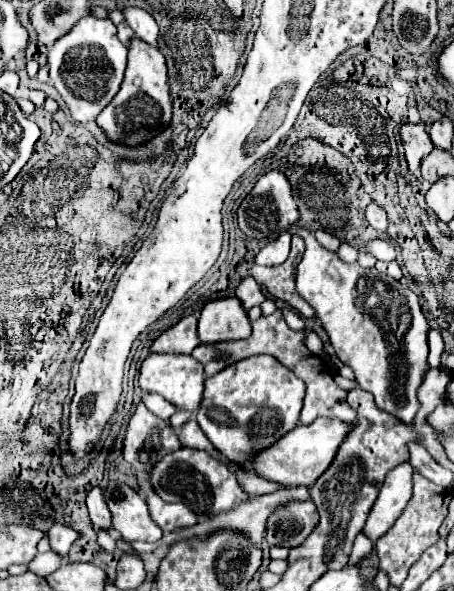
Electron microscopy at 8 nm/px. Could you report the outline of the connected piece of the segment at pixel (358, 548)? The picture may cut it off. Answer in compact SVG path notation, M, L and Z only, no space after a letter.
M360 532L354 541L353 549L347 565L354 565L361 557L363 557L365 554L368 554L372 549L372 542L362 532Z

